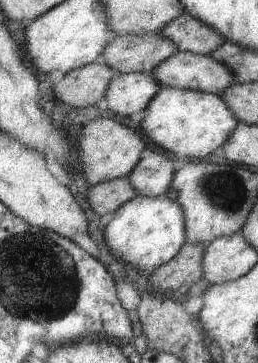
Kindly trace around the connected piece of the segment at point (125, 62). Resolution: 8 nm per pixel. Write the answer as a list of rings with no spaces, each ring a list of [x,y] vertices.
[[[162,33],[118,35],[104,48],[101,59],[116,72],[152,73],[152,70],[179,51],[178,44]]]

